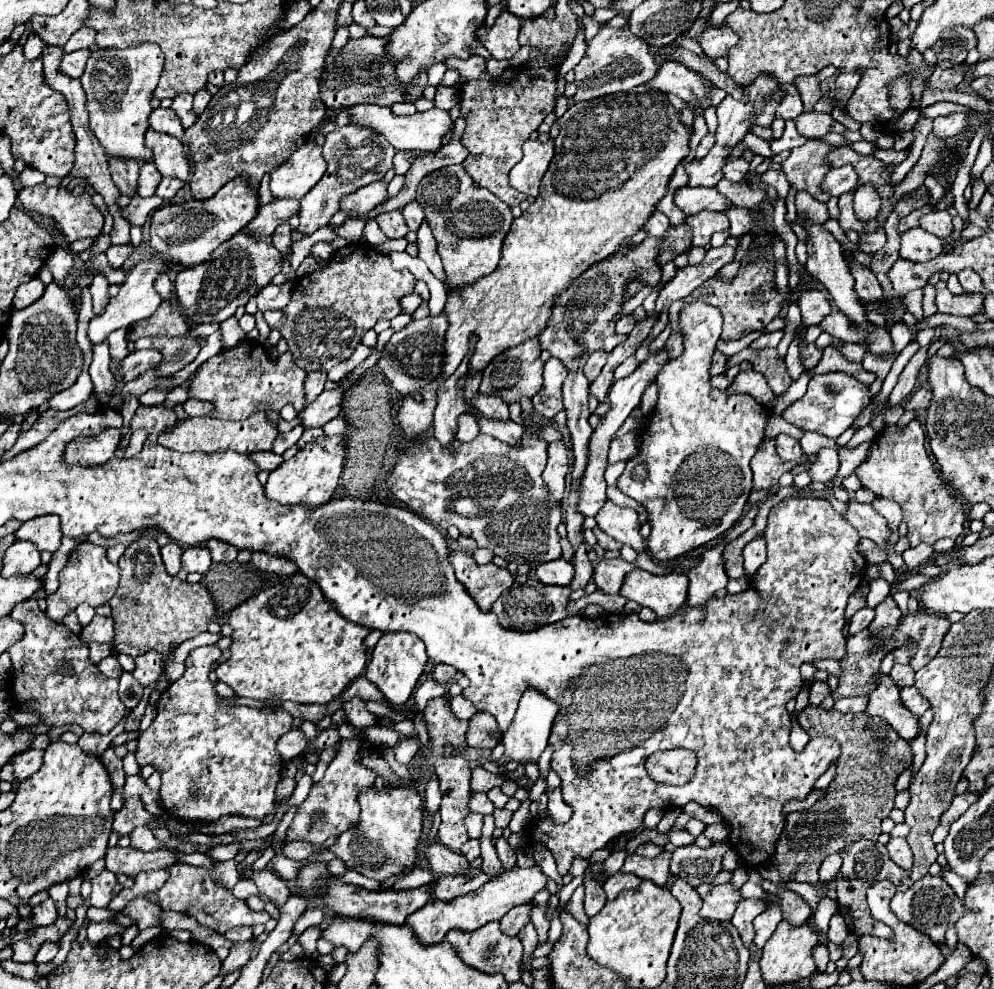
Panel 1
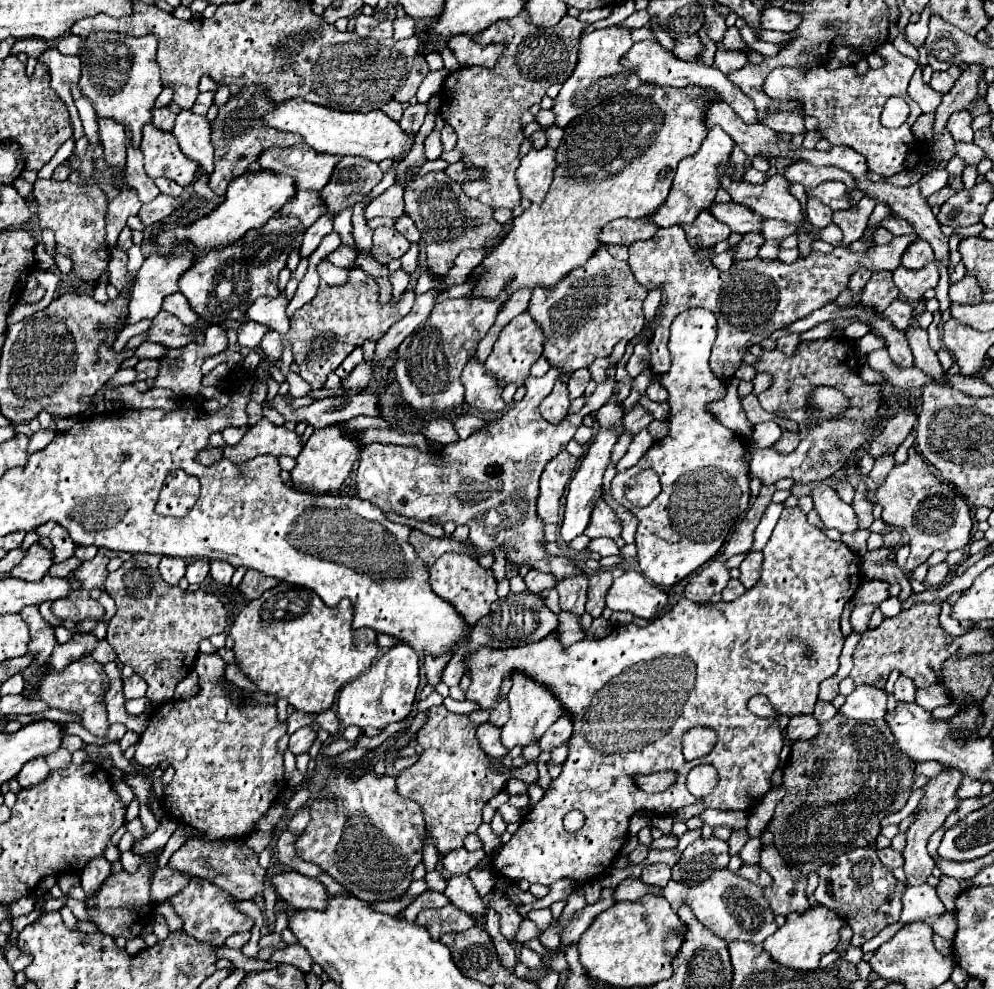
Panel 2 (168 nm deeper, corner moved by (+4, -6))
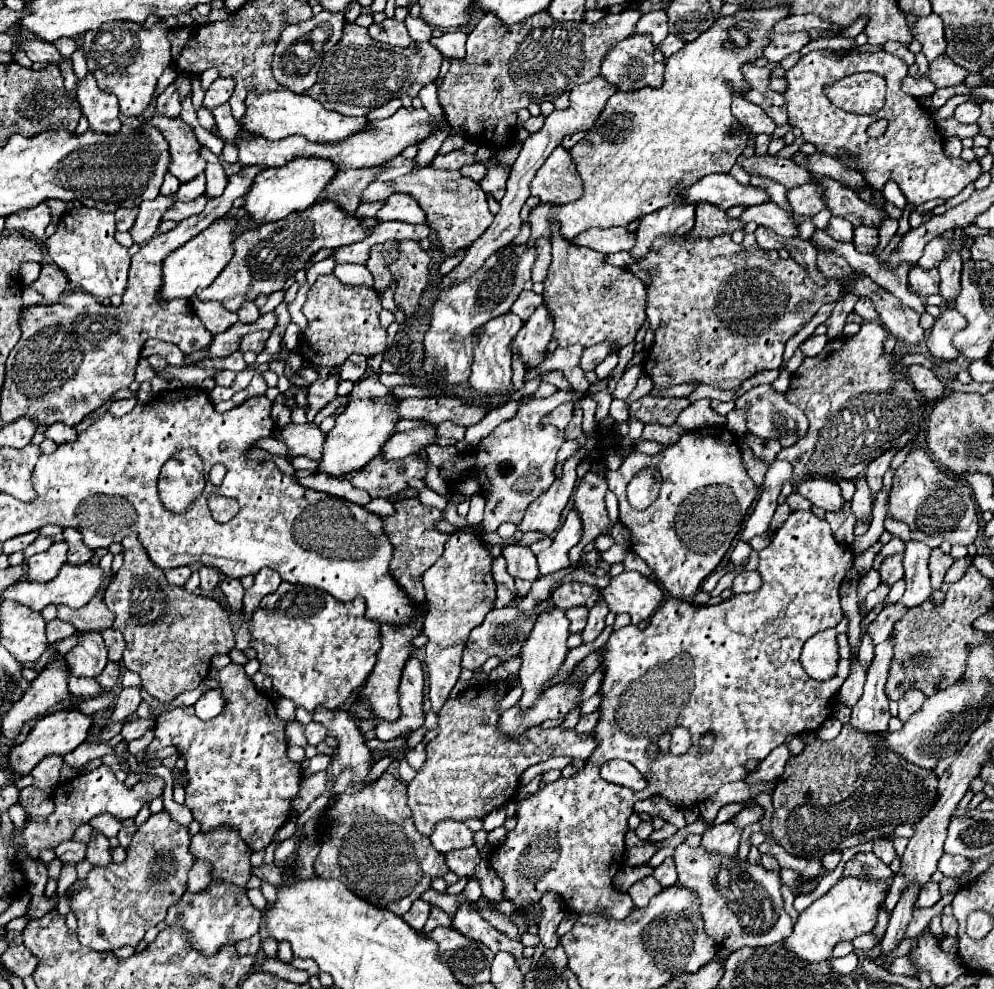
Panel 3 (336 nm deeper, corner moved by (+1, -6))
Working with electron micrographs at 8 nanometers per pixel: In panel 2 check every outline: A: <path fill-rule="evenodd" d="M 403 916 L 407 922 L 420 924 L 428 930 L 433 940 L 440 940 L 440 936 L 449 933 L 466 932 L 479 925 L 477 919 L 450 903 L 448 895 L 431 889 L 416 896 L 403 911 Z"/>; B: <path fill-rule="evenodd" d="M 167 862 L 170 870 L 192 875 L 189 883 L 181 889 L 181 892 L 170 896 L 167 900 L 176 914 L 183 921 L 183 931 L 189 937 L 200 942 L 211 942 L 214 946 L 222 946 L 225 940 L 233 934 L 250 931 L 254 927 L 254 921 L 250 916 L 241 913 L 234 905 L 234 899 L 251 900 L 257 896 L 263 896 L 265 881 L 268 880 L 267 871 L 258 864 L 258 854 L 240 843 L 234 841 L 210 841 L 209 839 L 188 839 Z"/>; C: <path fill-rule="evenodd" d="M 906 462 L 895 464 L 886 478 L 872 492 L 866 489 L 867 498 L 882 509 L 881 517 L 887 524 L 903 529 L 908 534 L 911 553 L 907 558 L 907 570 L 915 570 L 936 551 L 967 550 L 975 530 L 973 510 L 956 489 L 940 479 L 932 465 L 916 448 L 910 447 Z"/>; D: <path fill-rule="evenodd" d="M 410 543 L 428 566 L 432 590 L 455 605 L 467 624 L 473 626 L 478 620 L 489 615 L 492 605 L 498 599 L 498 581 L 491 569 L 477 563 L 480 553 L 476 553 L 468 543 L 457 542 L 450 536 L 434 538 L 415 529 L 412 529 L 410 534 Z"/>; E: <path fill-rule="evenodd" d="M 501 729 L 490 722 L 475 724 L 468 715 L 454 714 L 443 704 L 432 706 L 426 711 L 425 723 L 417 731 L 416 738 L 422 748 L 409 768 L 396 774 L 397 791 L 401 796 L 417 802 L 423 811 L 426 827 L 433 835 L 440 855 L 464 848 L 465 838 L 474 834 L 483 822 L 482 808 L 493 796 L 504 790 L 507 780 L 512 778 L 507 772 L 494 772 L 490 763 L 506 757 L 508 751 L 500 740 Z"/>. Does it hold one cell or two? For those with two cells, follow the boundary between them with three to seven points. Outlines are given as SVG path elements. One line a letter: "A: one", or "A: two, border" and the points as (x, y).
A: two, border (450, 903), (437, 908), (423, 909), (416, 916), (414, 923)
B: two, border (192, 876), (198, 875), (208, 879), (234, 898)
C: one
D: two, border (476, 559), (463, 551), (447, 551), (428, 566)
E: two, border (478, 725), (475, 737), (480, 747), (494, 759)

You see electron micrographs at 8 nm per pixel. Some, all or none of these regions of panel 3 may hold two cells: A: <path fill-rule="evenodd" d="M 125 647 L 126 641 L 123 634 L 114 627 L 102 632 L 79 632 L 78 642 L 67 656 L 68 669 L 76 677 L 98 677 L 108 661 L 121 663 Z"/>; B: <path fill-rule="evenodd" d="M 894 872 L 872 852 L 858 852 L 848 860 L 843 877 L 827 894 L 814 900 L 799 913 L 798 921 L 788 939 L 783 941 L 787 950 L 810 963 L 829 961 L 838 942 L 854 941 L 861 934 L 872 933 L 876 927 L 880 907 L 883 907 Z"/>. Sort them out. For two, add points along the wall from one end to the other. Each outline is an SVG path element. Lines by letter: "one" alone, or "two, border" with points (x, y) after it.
A: two, border (101, 632), (105, 646), (109, 660)
B: two, border (843, 877), (854, 876), (890, 883)

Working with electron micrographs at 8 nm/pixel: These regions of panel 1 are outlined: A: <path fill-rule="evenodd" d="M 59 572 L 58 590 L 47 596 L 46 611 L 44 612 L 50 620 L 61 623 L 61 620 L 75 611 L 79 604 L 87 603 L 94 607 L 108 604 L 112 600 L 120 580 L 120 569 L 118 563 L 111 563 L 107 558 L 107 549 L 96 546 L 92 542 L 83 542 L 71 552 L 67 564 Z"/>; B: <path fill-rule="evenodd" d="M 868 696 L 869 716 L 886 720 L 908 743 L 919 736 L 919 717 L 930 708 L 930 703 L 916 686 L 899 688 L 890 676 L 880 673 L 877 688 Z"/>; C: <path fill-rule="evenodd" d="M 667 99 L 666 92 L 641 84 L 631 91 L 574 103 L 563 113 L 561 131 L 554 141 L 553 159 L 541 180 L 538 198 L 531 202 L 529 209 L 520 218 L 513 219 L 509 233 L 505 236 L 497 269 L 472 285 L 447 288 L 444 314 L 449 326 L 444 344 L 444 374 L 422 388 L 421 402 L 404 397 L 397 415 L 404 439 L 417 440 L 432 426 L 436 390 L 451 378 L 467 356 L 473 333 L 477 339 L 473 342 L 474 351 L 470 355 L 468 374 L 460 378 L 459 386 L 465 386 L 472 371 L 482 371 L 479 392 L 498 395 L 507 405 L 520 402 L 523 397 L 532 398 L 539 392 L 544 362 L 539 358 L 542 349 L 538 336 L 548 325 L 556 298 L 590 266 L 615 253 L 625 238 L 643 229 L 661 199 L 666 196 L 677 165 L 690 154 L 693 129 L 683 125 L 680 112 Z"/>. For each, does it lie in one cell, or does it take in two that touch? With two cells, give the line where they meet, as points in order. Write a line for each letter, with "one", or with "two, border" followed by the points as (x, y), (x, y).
A: one
B: two, border (900, 688), (900, 700), (907, 709), (918, 717)
C: two, border (537, 337), (526, 338), (516, 346), (508, 347), (501, 351), (481, 370)

